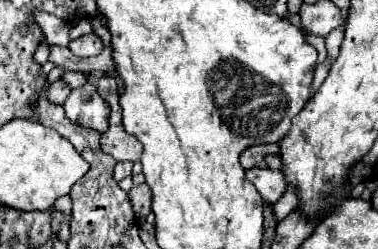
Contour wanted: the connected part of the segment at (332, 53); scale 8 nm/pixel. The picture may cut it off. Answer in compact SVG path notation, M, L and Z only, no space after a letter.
M344 24L338 26L336 30L332 30L326 38L326 50L328 50L328 58L334 62L336 56L338 56L338 48L342 44L342 38L344 38Z

